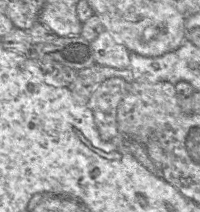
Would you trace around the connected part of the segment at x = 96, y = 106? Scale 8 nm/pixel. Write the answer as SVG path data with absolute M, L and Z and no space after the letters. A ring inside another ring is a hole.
M112 77L103 81L88 100L102 140L123 147L123 135L118 130L117 108L127 93L128 82Z

